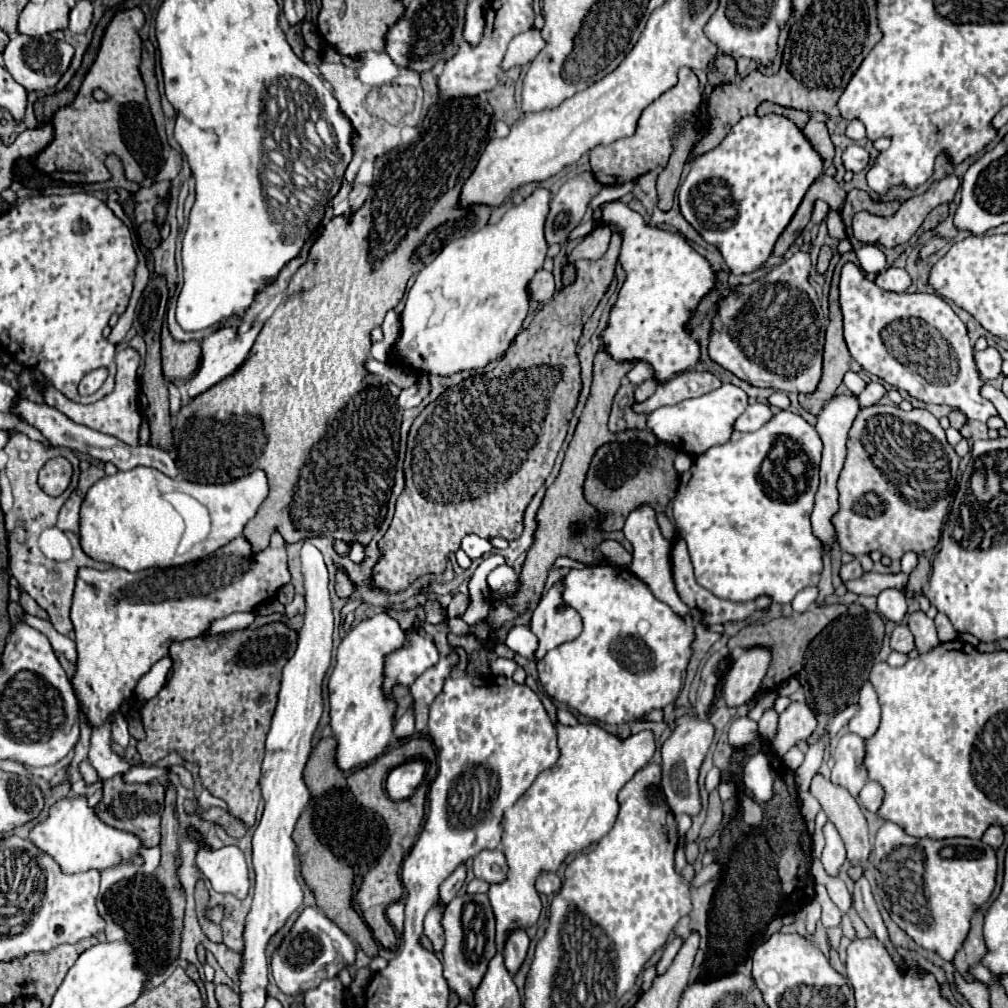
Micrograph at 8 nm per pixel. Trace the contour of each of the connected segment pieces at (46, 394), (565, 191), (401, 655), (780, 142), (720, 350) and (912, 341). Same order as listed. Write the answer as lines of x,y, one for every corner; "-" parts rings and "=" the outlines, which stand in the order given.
125,347
121,351
117,351
115,355
115,363
117,363
117,383
111,395
107,395
105,399
91,403
91,405
79,405
69,401
61,391
57,391
53,385
37,385
45,403
49,407
55,407
57,411
61,411
63,415
67,415
71,421
81,423
85,427
91,427
99,433
105,435
113,435
117,439
121,439
127,445
137,447
139,445
139,427
141,427
141,411
139,411
139,379
137,379
137,369
141,363
139,351
133,347
=
589,171
563,183
559,193
551,199
545,221
545,239
549,245
565,241
569,231
581,223
589,201
599,193
601,187
603,185
599,185
=
407,631
407,647
395,651
385,663
385,691
391,691
395,683
411,685
423,671
437,663
439,657
423,657
423,637
=
747,115
731,127
727,137
717,147
713,147
693,163
689,175
679,187
679,211
703,239
719,239
717,249
721,251
731,273
753,273
773,253
775,241
789,225
807,189
821,175
823,161
795,123
791,123
783,115
=
797,251
759,281
739,285
721,299
713,317
711,359
753,387
811,395
821,379
827,319
809,283
809,269
809,255
=
849,261
841,269
839,304
845,323
845,341
849,353
867,373
877,375
889,385
907,391
911,397
923,403
959,409
967,419
987,421
991,415
997,415
993,403
981,397
979,393
983,387
983,377
979,375
979,369
973,361
973,345
969,341
967,327
941,295
885,291
873,281
869,281
859,265

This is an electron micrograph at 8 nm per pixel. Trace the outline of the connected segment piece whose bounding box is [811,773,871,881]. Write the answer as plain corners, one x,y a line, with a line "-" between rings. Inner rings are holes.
817,773
817,775
813,777
813,781
811,781
811,793
813,793
813,797
821,803
823,811
825,811
827,817
829,817
829,821
835,823
835,827
837,827
837,831
839,831
843,843
845,843
847,857
857,863
857,865
853,865
853,867
849,869
849,875
857,881
857,879
863,875
865,863
867,863
867,859
869,859
869,855
871,855
871,843
869,843
867,821
865,821
865,815
863,815
861,807
857,805
857,801
849,795
849,791
847,791
845,787
839,787
839,785
831,783
823,773

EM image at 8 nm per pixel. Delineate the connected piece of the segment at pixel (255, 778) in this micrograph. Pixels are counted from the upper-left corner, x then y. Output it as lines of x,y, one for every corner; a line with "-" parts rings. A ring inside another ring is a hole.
281,621
219,637
197,637
171,643
173,677
157,693
157,705
153,697
141,711
147,735
143,743
137,743
141,759
145,763
163,759
163,731
167,741
167,731
171,727
175,751
179,751
185,761
195,761
199,765
203,787
225,799
229,813
251,827
261,801
259,777
265,749
263,739
275,711
281,669
295,647
297,633
-
163,715
173,715
177,721
163,723

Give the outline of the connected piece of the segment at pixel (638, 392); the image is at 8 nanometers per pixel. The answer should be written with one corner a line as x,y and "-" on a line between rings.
649,379
649,381
641,383
641,385
635,389
635,399
637,399
637,401
647,399
647,397
655,391
655,387
657,387
657,381
655,381
655,379

